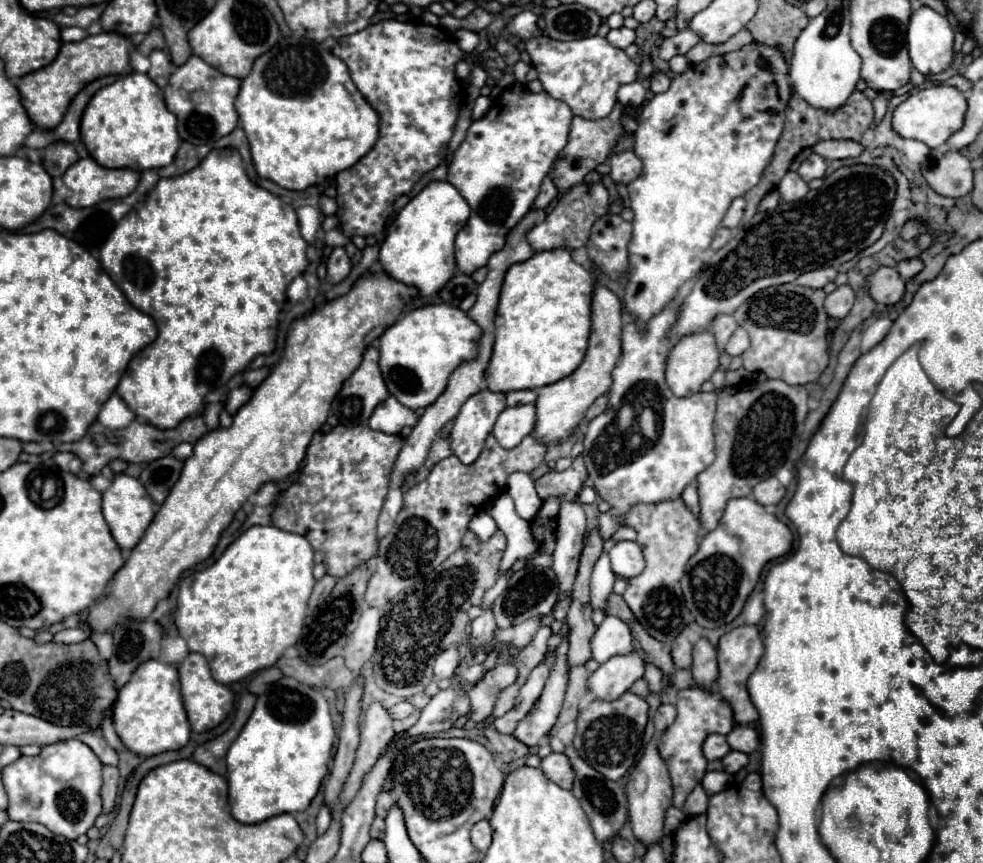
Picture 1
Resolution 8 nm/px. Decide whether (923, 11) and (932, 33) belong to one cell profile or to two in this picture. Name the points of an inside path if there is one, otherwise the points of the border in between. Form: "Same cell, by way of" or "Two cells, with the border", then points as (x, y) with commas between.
Same cell, by way of (929, 35)

